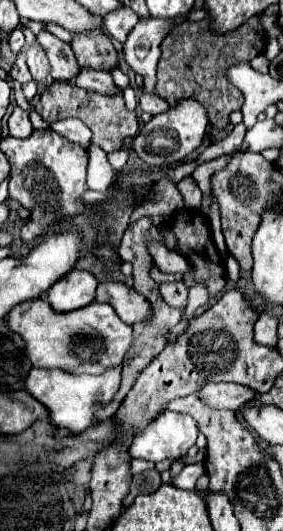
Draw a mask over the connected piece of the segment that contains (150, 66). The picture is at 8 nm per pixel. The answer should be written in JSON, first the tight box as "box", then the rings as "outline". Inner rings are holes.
{"box":[124,17,184,95],"outline":[[[176,17],[172,21],[166,19],[142,19],[128,41],[124,43],[124,59],[126,63],[144,77],[144,93],[156,95],[156,63],[160,57],[160,43],[174,29],[174,25],[182,23],[184,17]]]}

